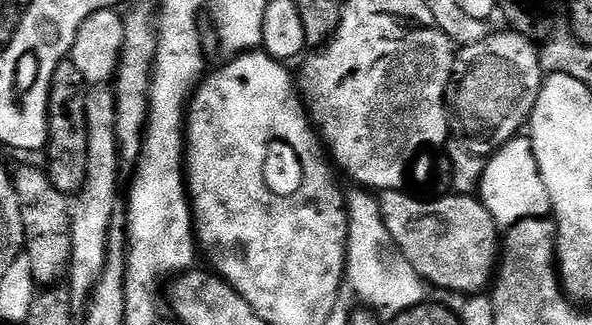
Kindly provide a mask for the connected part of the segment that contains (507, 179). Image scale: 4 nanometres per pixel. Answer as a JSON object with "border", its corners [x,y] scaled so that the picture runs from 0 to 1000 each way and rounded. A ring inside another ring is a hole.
{"border":[[[892,418],[865,422],[851,452],[821,492],[809,609],[834,668],[834,686],[841,698],[858,698],[899,668],[926,671],[929,665],[927,591],[914,548],[914,529],[900,474],[900,440]]]}

